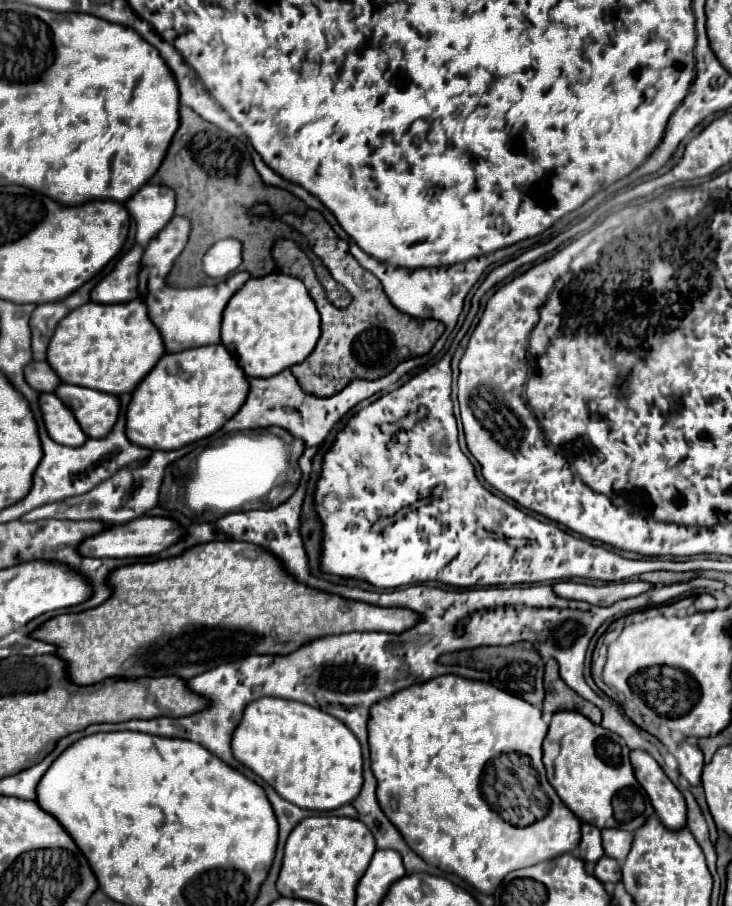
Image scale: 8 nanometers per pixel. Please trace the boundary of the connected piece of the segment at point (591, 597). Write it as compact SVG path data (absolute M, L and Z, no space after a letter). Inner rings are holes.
M628 580L628 582L612 582L612 584L574 584L574 582L558 582L554 584L554 592L562 598L584 600L598 606L610 606L618 600L640 596L652 590L654 584L644 580Z

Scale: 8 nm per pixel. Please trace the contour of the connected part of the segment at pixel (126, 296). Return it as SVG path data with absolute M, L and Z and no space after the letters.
M138 246L126 252L116 264L116 268L96 284L96 288L90 292L90 300L98 304L118 304L138 298L136 286L138 286L140 258L142 248Z

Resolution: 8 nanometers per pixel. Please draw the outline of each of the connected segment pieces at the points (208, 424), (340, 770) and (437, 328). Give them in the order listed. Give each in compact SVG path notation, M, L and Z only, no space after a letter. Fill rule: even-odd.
M222 344L190 348L180 354L164 354L132 394L132 402L126 414L126 434L134 444L150 450L178 450L218 432L244 404L248 390L250 384L244 372Z
M260 698L248 704L232 738L234 756L254 770L260 778L274 786L274 790L298 808L308 810L336 810L356 800L362 790L362 748L358 738L338 718L312 708L302 702L282 698Z
M308 210L304 216L284 214L284 216L280 216L280 220L290 224L292 228L296 228L298 232L302 232L306 236L314 254L324 262L324 266L330 270L332 278L336 282L340 282L352 294L350 306L346 310L336 310L332 304L328 304L324 290L318 288L318 284L314 284L314 280L316 280L314 268L312 268L308 256L300 250L300 246L294 244L292 240L278 240L274 244L272 256L276 260L278 272L290 274L290 276L298 276L298 272L300 272L300 280L304 282L306 290L310 292L310 296L316 302L316 308L322 316L322 336L320 336L314 352L302 364L292 366L292 374L296 376L298 384L302 386L302 390L306 394L314 394L318 398L334 396L352 380L358 380L358 378L378 380L378 378L390 374L402 360L424 356L432 350L434 342L444 332L444 324L438 320L428 320L428 326L426 326L424 320L416 320L416 318L410 318L410 316L398 312L390 304L390 300L384 294L382 284L376 280L376 276L372 276L368 270L364 270L354 260L354 256L350 256L348 242L338 238L338 234L330 228L326 218L318 210Z

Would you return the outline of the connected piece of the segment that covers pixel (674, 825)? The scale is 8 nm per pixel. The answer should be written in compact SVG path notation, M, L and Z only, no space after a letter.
M634 750L630 754L634 774L640 782L640 786L646 790L656 816L662 824L670 830L682 830L686 828L686 802L680 790L670 782L670 778L664 774L664 770L658 766L654 758L650 758L648 752Z

